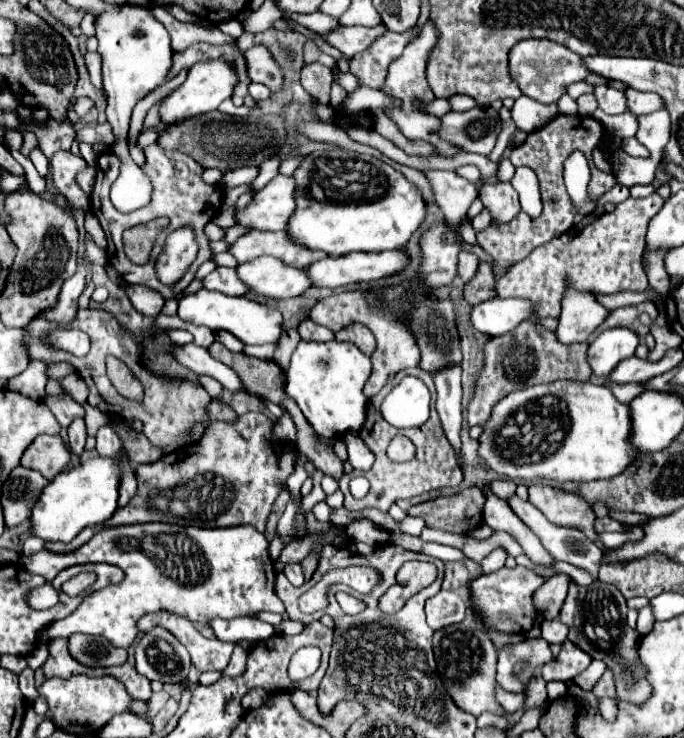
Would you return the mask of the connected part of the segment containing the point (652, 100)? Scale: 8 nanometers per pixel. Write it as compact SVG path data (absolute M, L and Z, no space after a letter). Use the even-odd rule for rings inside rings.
M626 89L626 97L628 97L628 109L636 115L648 115L650 111L658 111L658 109L666 109L664 99L658 93L642 93L636 89Z

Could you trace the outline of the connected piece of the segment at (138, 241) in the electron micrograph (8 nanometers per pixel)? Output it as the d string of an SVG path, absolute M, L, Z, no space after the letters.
M154 219L146 225L138 225L124 231L124 251L128 259L136 265L144 265L150 261L150 253L154 241L162 229L168 227L168 219Z

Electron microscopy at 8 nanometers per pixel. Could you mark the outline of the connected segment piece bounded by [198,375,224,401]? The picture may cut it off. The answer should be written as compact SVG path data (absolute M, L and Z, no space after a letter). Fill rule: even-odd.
M198 375L198 381L200 381L200 385L210 393L210 397L214 399L214 401L218 401L220 397L222 397L222 385L216 381L216 379L212 379L212 377L206 377L206 375Z

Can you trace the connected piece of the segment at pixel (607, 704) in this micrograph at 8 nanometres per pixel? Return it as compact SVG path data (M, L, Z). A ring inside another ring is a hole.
M611 698L601 699L600 712L602 717L604 717L607 721L614 721L618 713L617 703Z

